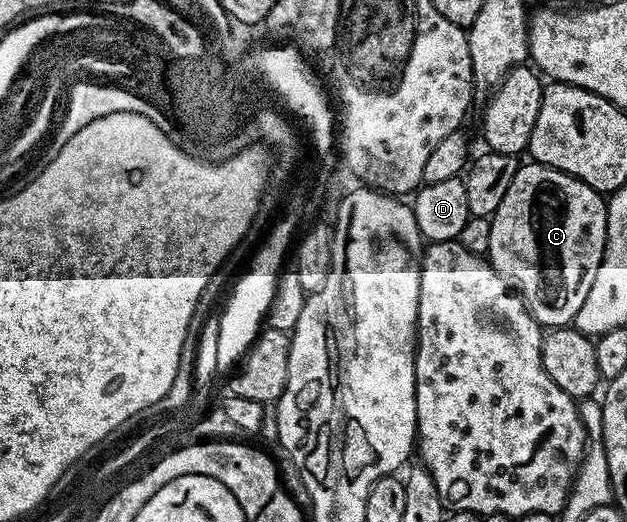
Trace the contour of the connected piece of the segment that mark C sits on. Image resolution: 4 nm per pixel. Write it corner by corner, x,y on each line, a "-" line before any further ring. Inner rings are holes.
535,163
521,164
498,211
490,220
490,247
486,254
492,268
509,282
521,285
522,296
532,317
541,327
568,327
575,322
586,295
598,275
608,238
608,207
605,198
586,183
557,169

